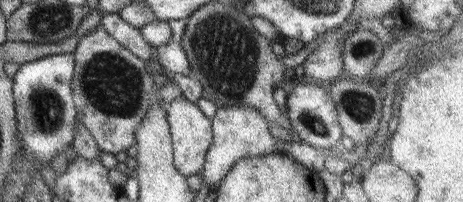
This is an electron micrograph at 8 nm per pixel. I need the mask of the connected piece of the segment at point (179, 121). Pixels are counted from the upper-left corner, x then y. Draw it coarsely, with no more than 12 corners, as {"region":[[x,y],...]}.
{"region":[[184,96],[167,107],[174,166],[200,175],[212,122]]}

